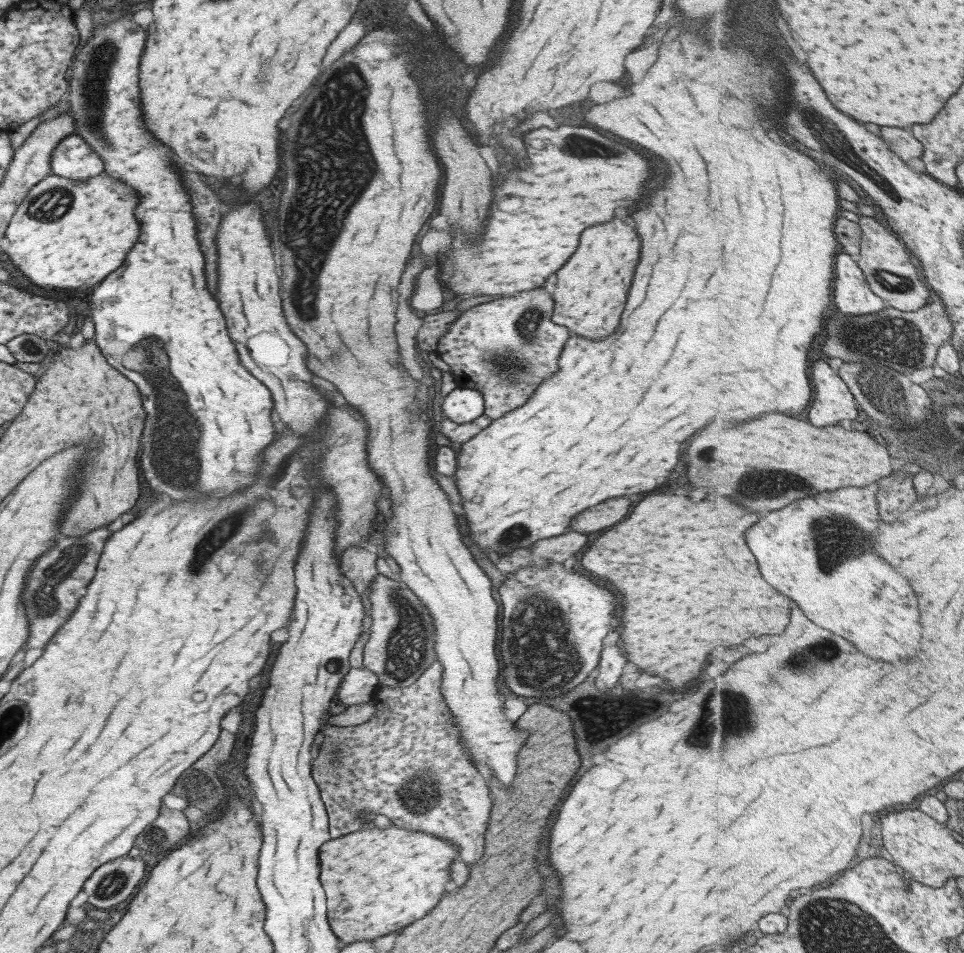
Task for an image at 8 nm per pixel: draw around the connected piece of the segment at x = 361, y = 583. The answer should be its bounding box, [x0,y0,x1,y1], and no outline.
[339,547,378,599]

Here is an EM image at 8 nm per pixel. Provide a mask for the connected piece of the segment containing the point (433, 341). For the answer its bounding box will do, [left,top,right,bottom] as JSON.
[417,309,462,356]

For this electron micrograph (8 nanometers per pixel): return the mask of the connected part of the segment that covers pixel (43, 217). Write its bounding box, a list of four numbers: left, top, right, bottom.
[3,173,139,290]

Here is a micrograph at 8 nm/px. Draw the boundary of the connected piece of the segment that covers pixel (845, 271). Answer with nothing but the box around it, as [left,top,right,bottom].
[835,253,887,314]

